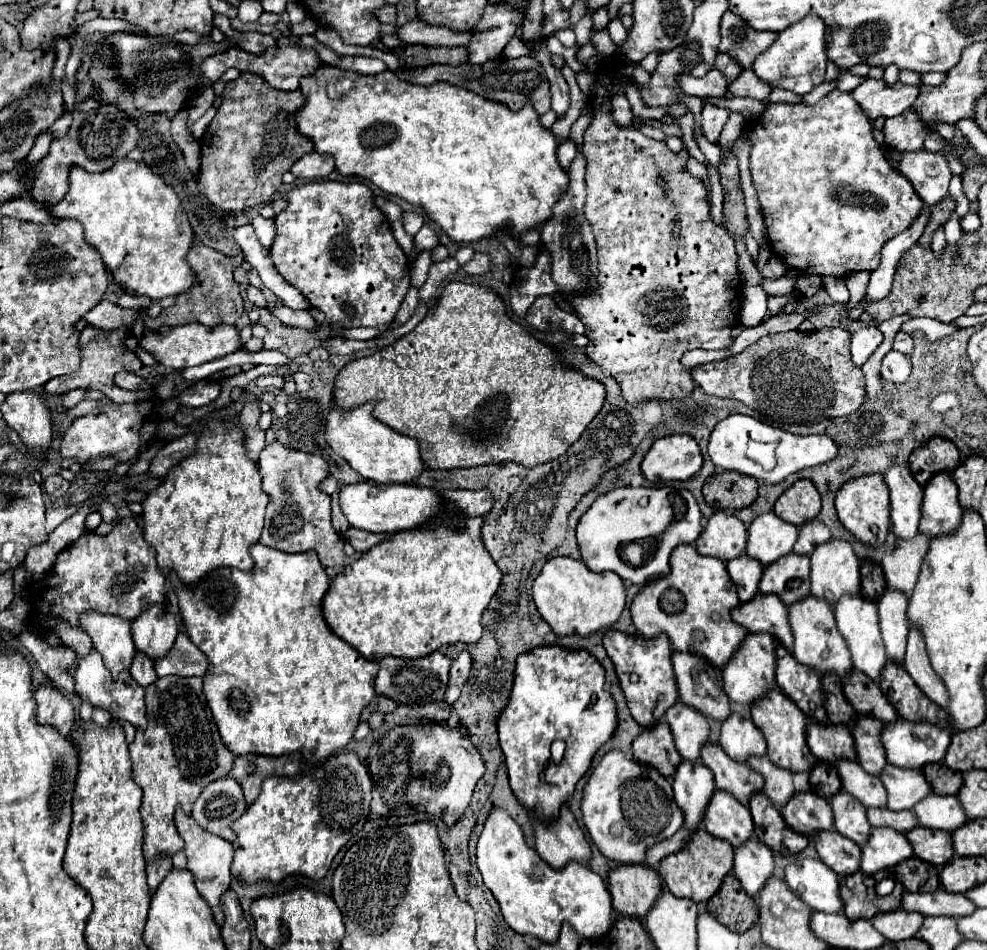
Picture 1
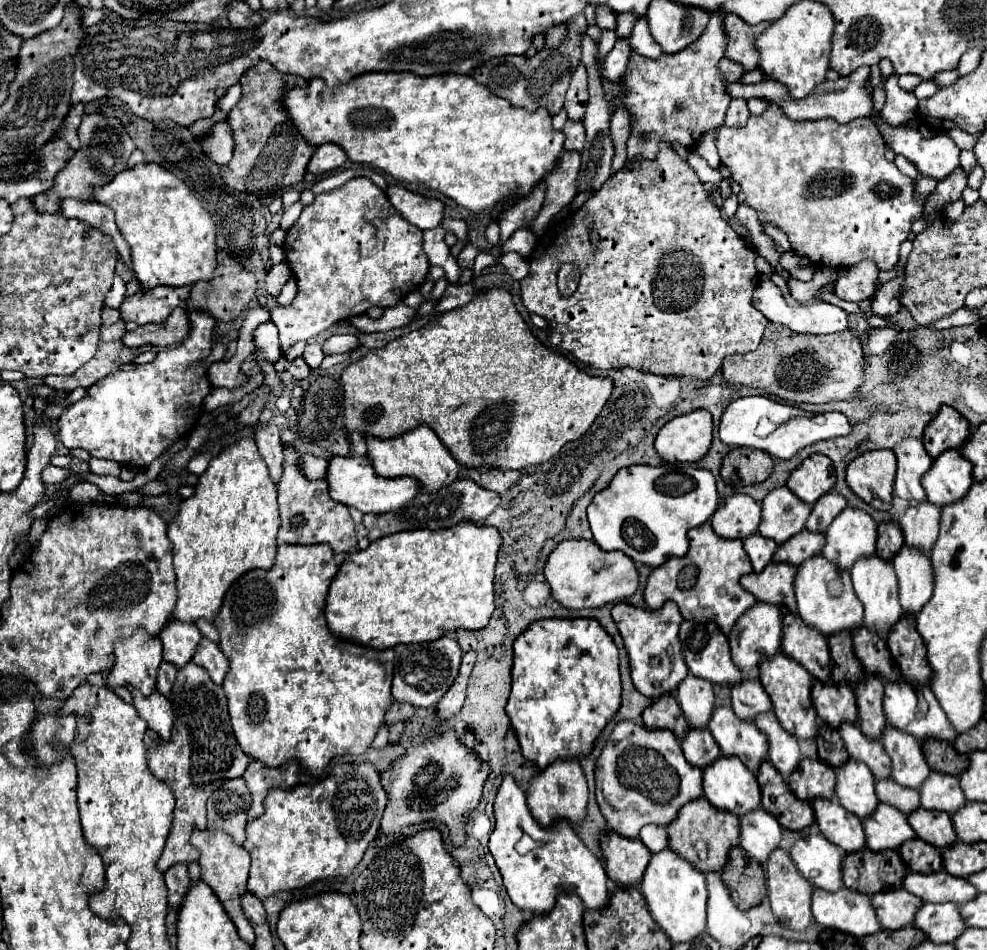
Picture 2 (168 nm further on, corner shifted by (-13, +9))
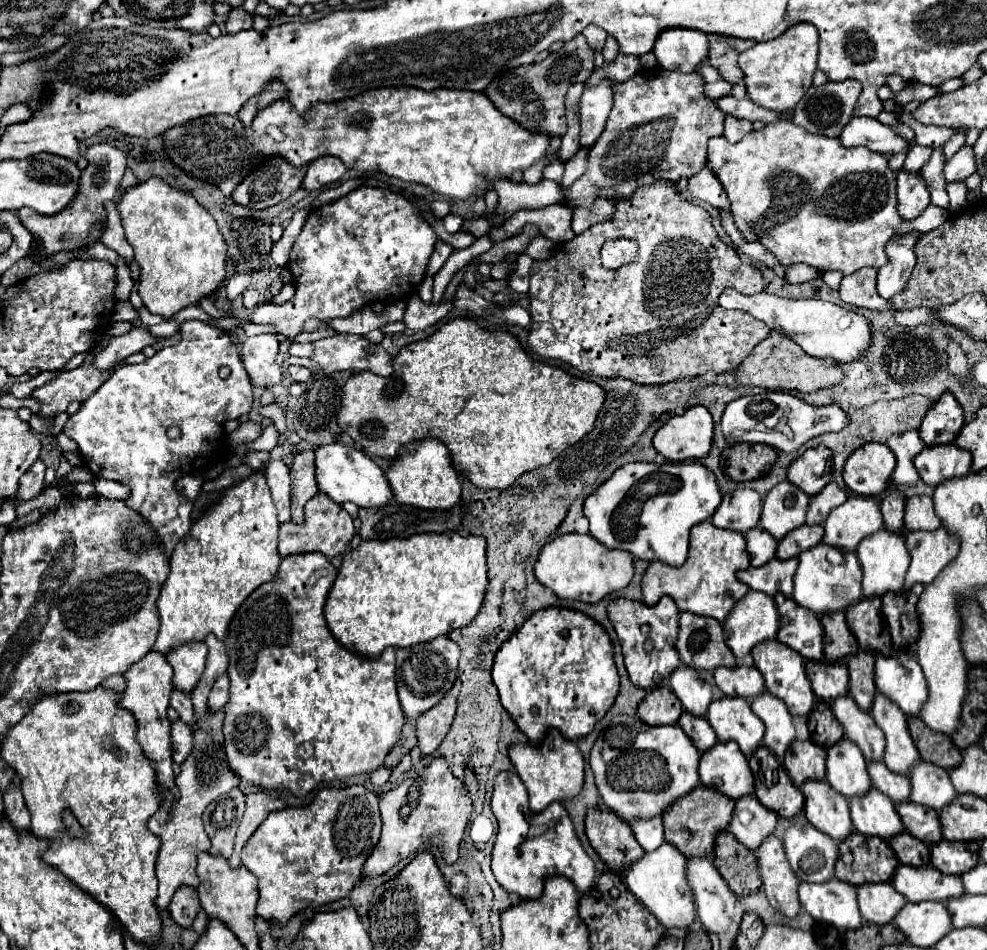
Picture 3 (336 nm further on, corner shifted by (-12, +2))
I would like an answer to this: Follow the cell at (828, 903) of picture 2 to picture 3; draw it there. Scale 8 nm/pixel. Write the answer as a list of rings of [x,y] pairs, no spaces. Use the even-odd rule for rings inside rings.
[[[831,877],[831,881],[825,883],[801,881],[799,901],[813,919],[829,923],[839,931],[859,929],[863,925],[855,887],[839,881],[837,877]]]

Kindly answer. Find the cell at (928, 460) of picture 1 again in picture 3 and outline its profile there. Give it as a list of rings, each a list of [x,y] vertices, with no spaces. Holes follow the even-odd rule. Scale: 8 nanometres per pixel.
[[[943,393],[939,401],[927,409],[923,423],[919,427],[919,435],[925,445],[941,445],[953,443],[957,433],[963,427],[963,409],[951,393]]]

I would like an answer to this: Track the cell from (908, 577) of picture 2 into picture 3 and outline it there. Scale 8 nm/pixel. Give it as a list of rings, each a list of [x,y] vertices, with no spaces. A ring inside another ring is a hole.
[[[943,525],[931,533],[909,533],[907,547],[911,553],[911,565],[903,589],[911,589],[915,583],[929,585],[959,553],[959,541],[955,541]]]

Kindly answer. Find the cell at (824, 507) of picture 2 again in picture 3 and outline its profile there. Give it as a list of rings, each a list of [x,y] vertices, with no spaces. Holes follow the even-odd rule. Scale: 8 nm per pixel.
[[[831,481],[815,497],[809,499],[807,525],[821,525],[827,519],[827,515],[831,513],[831,509],[835,509],[837,505],[841,505],[845,501],[847,501],[847,493]]]

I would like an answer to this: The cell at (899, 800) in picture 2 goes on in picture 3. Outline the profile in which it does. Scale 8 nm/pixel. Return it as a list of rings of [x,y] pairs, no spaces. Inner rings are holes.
[[[869,761],[867,763],[867,771],[869,771],[869,777],[871,777],[871,783],[881,793],[885,793],[893,803],[901,803],[901,801],[907,801],[909,799],[911,785],[909,785],[907,777],[891,773],[883,765],[883,761]]]

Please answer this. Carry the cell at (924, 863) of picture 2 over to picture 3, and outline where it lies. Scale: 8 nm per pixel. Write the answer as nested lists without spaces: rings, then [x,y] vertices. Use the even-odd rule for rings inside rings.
[[[907,831],[899,833],[899,837],[893,837],[889,845],[901,863],[913,865],[913,867],[929,865],[929,847],[917,837],[911,837]]]

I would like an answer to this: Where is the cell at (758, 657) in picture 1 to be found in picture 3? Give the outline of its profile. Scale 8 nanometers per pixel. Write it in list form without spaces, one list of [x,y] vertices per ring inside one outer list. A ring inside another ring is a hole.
[[[753,589],[737,601],[723,623],[725,643],[737,659],[751,653],[751,649],[767,639],[775,639],[779,629],[779,615],[773,597],[755,593]]]

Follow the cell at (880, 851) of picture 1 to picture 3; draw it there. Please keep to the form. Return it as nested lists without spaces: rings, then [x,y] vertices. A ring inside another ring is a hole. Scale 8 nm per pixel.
[[[875,787],[863,797],[851,797],[849,811],[853,829],[863,835],[875,835],[887,841],[893,835],[903,833],[903,823],[893,801]]]

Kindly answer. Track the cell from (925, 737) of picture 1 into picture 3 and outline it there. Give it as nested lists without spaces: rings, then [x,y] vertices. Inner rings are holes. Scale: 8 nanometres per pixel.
[[[893,649],[891,657],[875,657],[875,685],[877,689],[893,699],[905,715],[917,717],[921,711],[921,705],[927,701],[927,685],[921,671],[921,665],[917,663],[915,651],[911,649]]]

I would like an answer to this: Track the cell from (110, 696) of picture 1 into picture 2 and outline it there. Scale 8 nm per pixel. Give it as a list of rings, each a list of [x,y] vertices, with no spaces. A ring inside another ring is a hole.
[[[132,690],[130,694],[134,698],[134,706],[138,714],[148,722],[148,728],[158,732],[164,740],[168,740],[174,722],[172,704],[168,702],[168,698],[162,696],[158,690],[154,690],[150,696],[140,694],[140,690]]]

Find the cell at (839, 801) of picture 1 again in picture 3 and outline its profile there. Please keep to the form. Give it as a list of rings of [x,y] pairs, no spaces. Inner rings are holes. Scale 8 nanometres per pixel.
[[[843,737],[827,749],[827,777],[841,795],[847,799],[853,795],[865,795],[871,787],[867,761],[861,749]]]

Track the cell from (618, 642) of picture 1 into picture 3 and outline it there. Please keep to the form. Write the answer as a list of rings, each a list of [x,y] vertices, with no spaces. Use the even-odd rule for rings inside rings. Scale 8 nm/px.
[[[661,597],[661,601],[653,607],[631,601],[631,599],[613,599],[609,603],[609,619],[617,631],[617,637],[623,647],[625,667],[633,685],[651,691],[671,675],[671,671],[679,665],[679,653],[675,649],[677,641],[677,623],[679,623],[679,609],[671,597]],[[649,625],[649,635],[641,633],[641,627]]]

